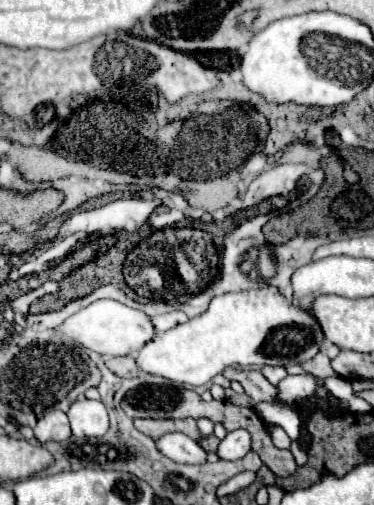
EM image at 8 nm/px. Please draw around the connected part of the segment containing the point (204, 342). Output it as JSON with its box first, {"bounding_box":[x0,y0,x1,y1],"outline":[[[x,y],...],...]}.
{"bounding_box":[136,286,324,386],"outline":[[[274,286],[260,288],[260,290],[246,290],[246,292],[230,292],[216,296],[208,310],[198,316],[190,318],[188,322],[164,332],[156,334],[150,342],[142,346],[142,350],[136,354],[136,366],[142,372],[156,374],[180,384],[190,386],[202,386],[210,382],[216,374],[224,372],[228,366],[286,366],[286,364],[300,364],[304,360],[310,360],[320,350],[320,342],[324,340],[324,334],[318,326],[318,322],[308,314],[308,306],[304,310],[296,308],[286,300]]]}

